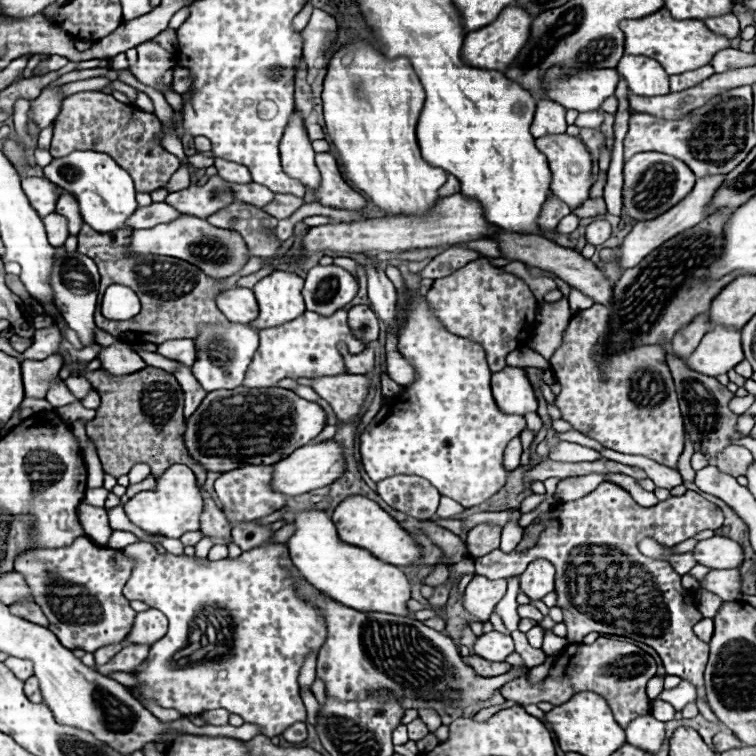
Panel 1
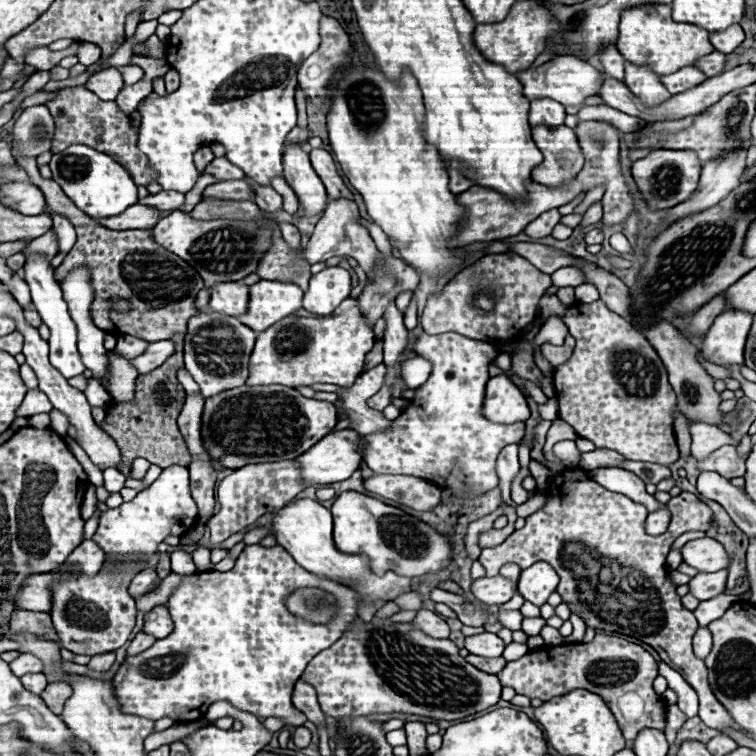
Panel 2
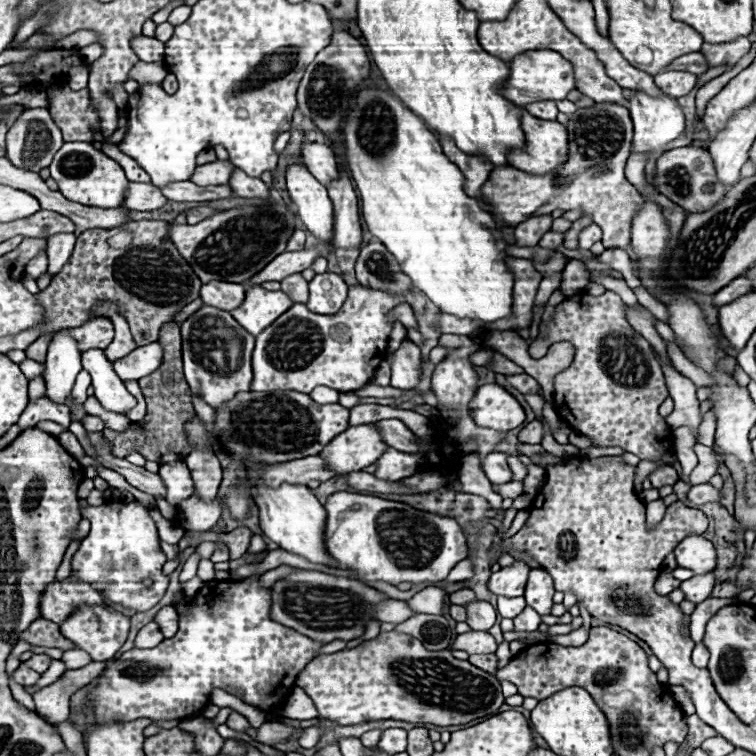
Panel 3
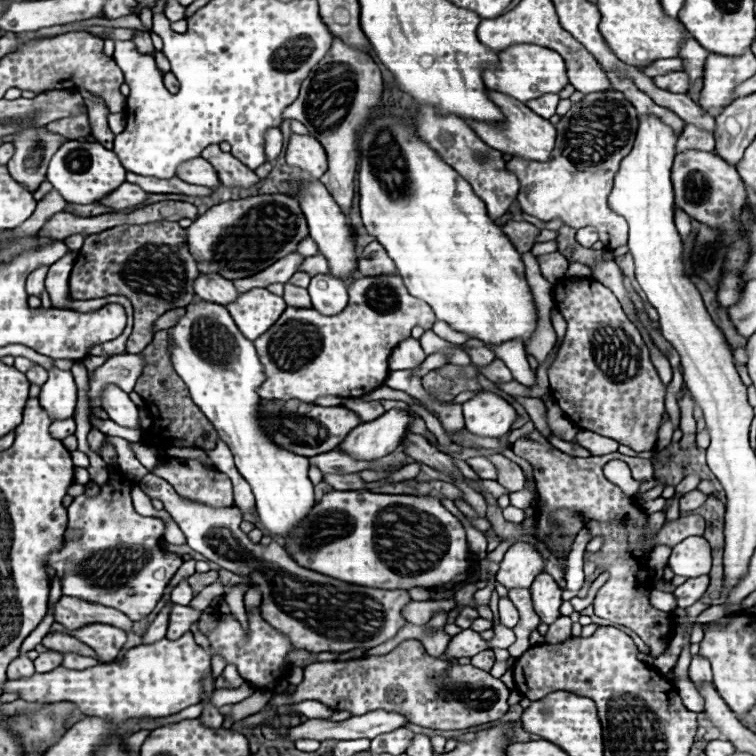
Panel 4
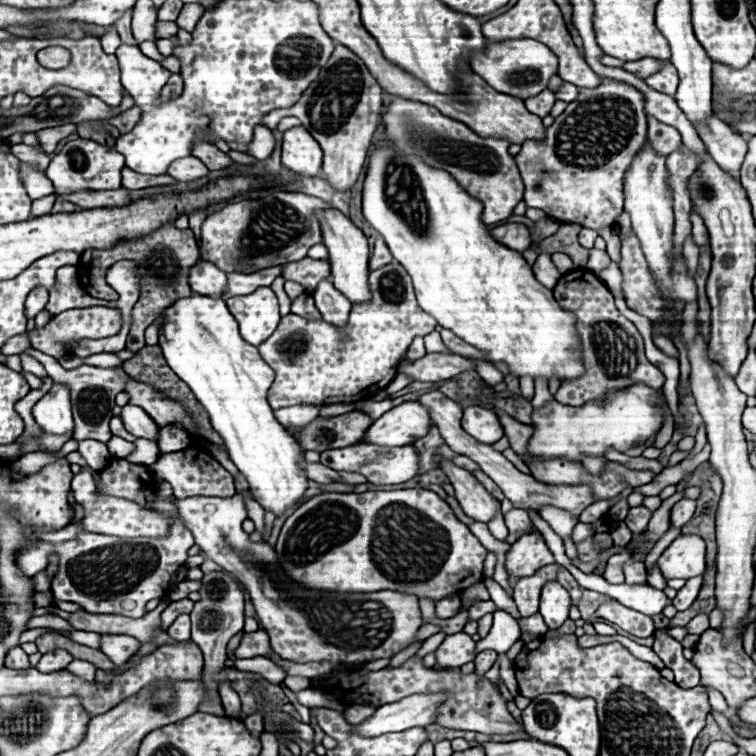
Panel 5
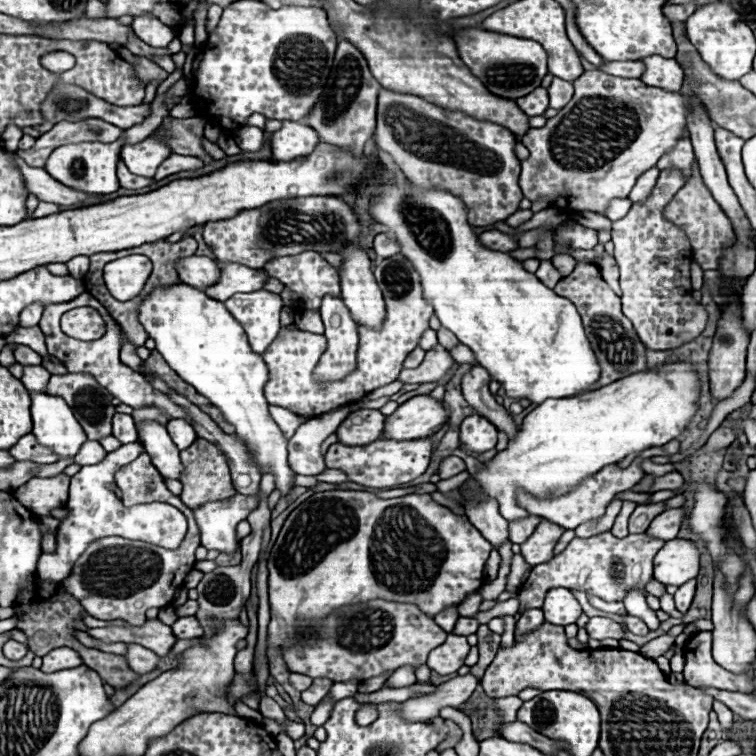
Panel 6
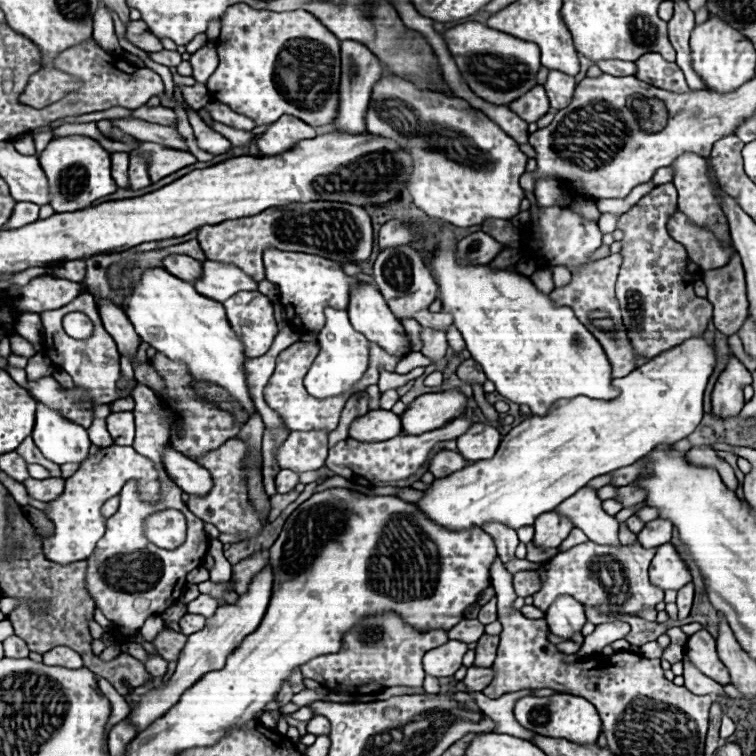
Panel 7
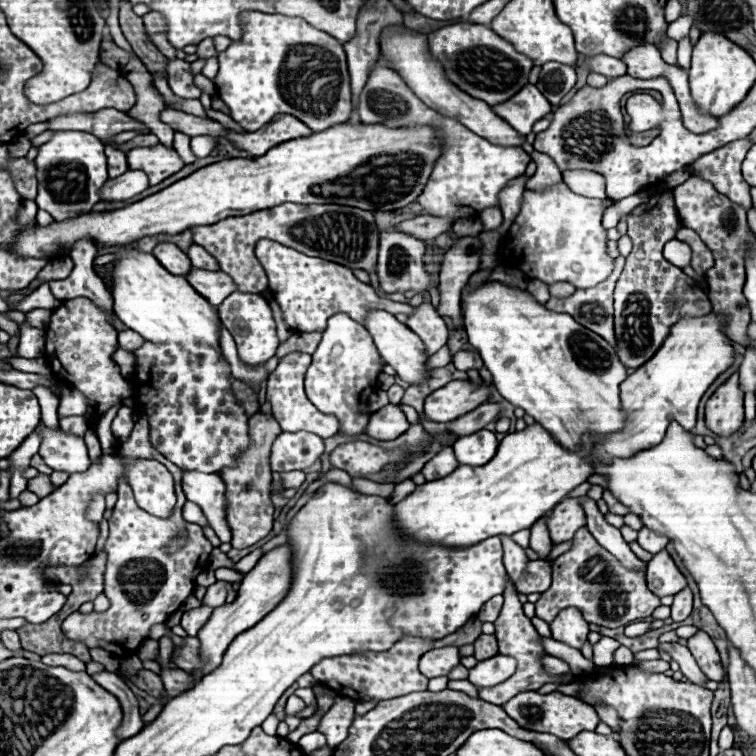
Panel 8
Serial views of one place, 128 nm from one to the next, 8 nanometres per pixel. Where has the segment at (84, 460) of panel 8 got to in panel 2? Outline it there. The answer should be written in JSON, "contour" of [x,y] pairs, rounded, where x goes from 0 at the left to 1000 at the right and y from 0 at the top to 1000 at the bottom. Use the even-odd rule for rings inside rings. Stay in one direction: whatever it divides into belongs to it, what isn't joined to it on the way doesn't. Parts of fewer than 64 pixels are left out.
{"contour":[[[42,344],[42,347],[34,347],[32,349],[32,357],[34,357],[34,373],[40,378],[40,386],[42,386],[42,397],[48,402],[48,410],[50,415],[56,418],[58,429],[69,437],[69,444],[63,450],[66,455],[66,481],[82,495],[87,497],[87,503],[93,503],[95,497],[103,497],[108,495],[114,487],[106,476],[106,468],[103,468],[103,439],[101,439],[101,429],[95,426],[93,415],[90,415],[90,402],[82,392],[82,384],[77,378],[77,373],[71,370],[69,365],[69,357],[66,357],[66,347],[61,344]]]}

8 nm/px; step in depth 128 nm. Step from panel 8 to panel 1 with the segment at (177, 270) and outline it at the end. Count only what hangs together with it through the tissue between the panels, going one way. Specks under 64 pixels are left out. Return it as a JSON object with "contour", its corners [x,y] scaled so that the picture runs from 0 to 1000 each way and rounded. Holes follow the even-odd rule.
{"contour":[[[304,381],[296,384],[288,394],[288,407],[291,413],[304,423],[304,426],[320,426],[328,429],[341,418],[341,402],[336,394],[336,386],[331,381]]]}

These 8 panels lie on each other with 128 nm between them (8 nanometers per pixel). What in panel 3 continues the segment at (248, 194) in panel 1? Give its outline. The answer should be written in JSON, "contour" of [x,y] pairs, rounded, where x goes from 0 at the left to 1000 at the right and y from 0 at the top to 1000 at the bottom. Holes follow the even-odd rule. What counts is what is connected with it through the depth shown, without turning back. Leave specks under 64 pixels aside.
{"contour":[[[251,238],[238,243],[222,243],[212,251],[222,265],[230,265],[230,267],[275,267],[275,265],[291,265],[291,262],[307,259],[307,251],[302,243],[286,246],[286,249],[265,249]]]}

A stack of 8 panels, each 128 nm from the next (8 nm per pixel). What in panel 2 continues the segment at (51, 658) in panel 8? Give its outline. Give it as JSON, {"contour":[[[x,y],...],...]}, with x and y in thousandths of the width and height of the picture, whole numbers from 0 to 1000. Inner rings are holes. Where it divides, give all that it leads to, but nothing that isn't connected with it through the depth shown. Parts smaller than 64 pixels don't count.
{"contour":[[[26,865],[21,873],[13,876],[13,884],[21,894],[32,894],[37,889],[56,889],[56,878],[53,873],[48,873],[48,868],[37,868],[37,865]]]}

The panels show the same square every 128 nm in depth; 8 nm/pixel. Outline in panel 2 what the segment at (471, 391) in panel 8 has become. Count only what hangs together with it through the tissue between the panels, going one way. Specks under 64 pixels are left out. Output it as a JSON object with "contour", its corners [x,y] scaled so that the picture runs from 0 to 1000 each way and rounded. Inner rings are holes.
{"contour":[[[466,569],[437,571],[421,587],[415,587],[415,593],[402,598],[392,608],[397,611],[399,632],[407,635],[413,643],[429,643],[429,640],[460,635],[479,614],[479,577]]]}

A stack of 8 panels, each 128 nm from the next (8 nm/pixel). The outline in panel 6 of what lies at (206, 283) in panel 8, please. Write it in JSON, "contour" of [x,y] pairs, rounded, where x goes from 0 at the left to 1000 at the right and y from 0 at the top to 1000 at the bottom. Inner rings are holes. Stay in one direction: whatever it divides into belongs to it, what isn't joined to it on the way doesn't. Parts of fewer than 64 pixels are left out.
{"contour":[[[296,349],[291,354],[291,368],[286,376],[270,381],[270,386],[283,397],[302,397],[315,386],[339,386],[349,378],[354,362],[349,357],[331,357],[320,349]]]}

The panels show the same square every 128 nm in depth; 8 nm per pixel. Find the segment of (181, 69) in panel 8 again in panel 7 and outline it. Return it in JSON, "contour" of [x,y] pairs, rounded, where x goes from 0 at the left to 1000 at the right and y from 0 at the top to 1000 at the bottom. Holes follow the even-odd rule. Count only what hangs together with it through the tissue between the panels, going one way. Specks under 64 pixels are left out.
{"contour":[[[217,66],[217,69],[201,69],[201,71],[198,71],[198,77],[201,77],[204,82],[209,82],[209,85],[222,87],[228,95],[230,95],[230,93],[233,93],[233,87],[241,82],[238,71],[235,71],[235,69],[225,69],[225,66]],[[235,111],[235,119],[241,122],[241,127],[246,130],[246,135],[257,143],[257,146],[265,146],[267,140],[275,138],[278,127],[275,127],[275,119],[270,111],[259,111],[259,114],[241,114]]]}

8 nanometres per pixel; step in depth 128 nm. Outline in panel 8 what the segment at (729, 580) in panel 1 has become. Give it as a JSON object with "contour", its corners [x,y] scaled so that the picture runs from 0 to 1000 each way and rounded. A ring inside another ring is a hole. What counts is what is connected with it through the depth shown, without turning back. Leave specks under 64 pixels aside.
{"contour":[[[905,778],[902,783],[897,783],[897,786],[892,788],[889,820],[892,820],[892,823],[902,823],[905,817],[910,817],[913,810],[915,810],[915,783],[913,783],[913,778]]]}

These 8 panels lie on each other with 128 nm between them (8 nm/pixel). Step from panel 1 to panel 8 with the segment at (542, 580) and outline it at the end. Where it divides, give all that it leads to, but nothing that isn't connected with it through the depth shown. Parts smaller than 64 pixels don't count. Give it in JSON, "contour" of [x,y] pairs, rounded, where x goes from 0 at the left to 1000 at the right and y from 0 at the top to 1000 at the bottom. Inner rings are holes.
{"contour":[[[749,804],[743,807],[735,820],[728,825],[730,833],[730,844],[741,847],[762,860],[770,857],[770,852],[775,849],[778,841],[778,823],[767,815],[767,810],[762,804]]]}

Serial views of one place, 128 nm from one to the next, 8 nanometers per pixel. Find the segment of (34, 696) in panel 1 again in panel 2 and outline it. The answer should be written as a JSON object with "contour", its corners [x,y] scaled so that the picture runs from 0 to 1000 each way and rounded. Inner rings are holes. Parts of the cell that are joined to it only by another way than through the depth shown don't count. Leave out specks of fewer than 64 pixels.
{"contour":[[[58,892],[26,894],[26,899],[29,899],[32,910],[37,910],[37,913],[40,913],[40,915],[45,915],[45,918],[53,918],[53,915],[61,910],[61,905],[63,905],[63,899],[61,899],[61,894],[58,894]]]}

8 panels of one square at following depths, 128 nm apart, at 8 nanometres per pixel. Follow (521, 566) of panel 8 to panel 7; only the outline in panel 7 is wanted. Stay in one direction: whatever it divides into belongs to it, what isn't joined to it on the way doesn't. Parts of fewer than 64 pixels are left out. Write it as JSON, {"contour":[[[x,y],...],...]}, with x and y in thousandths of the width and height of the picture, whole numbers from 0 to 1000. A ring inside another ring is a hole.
{"contour":[[[640,693],[640,704],[646,704],[659,725],[659,735],[667,746],[683,738],[683,722],[685,722],[685,709],[683,701],[667,698],[667,693]]]}

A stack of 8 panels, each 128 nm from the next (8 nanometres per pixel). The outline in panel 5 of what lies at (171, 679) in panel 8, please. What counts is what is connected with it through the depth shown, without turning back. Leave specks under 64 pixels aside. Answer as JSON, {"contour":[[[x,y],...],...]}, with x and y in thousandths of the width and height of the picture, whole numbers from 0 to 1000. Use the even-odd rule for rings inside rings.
{"contour":[[[135,841],[135,862],[143,865],[153,881],[172,876],[185,854],[188,852],[175,841]]]}

